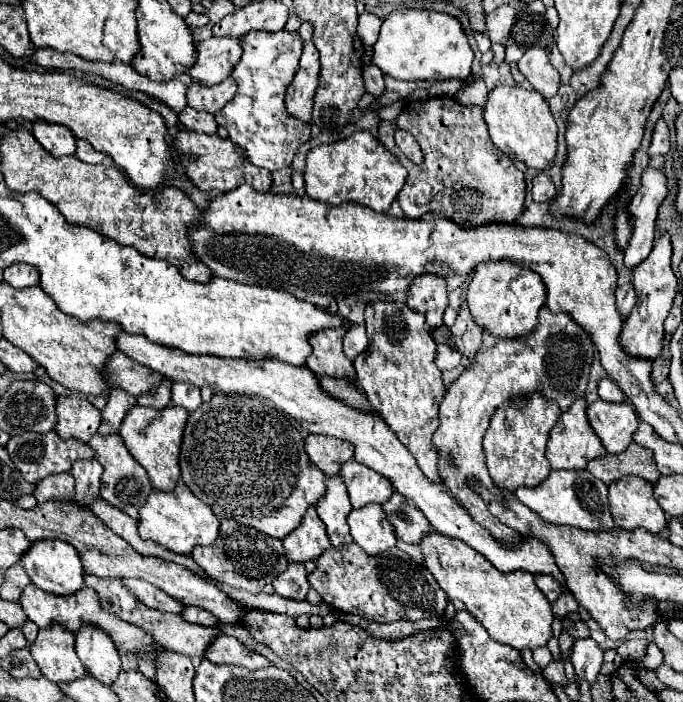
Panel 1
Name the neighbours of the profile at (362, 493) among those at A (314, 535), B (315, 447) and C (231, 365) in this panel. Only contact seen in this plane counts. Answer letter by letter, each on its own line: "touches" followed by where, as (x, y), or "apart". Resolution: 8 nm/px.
A: apart
B: touches (343, 464)
C: touches (376, 471)

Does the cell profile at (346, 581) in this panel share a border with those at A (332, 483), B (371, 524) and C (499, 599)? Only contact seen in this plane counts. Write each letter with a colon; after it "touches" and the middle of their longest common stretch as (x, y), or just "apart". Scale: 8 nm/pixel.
A: touches (342, 546)
B: touches (367, 552)
C: touches (435, 579)

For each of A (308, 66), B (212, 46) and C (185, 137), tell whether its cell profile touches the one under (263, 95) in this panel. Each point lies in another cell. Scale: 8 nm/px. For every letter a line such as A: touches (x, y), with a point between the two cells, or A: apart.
A: touches (287, 89)
B: touches (239, 57)
C: touches (246, 156)

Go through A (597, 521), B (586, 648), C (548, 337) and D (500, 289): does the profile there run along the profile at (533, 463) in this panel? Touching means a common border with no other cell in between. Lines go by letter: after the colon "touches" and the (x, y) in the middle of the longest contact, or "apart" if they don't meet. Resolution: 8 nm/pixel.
A: touches (533, 486)
B: apart
C: touches (483, 449)
D: apart

